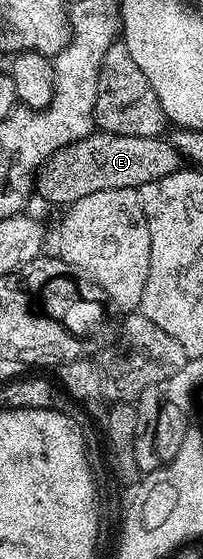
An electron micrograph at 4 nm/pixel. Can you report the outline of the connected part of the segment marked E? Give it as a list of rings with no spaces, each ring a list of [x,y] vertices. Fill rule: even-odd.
[[[94,130],[86,138],[60,148],[48,159],[34,177],[34,190],[48,202],[71,206],[86,194],[106,189],[140,189],[147,182],[160,181],[181,171],[184,159],[163,137],[132,137]]]

